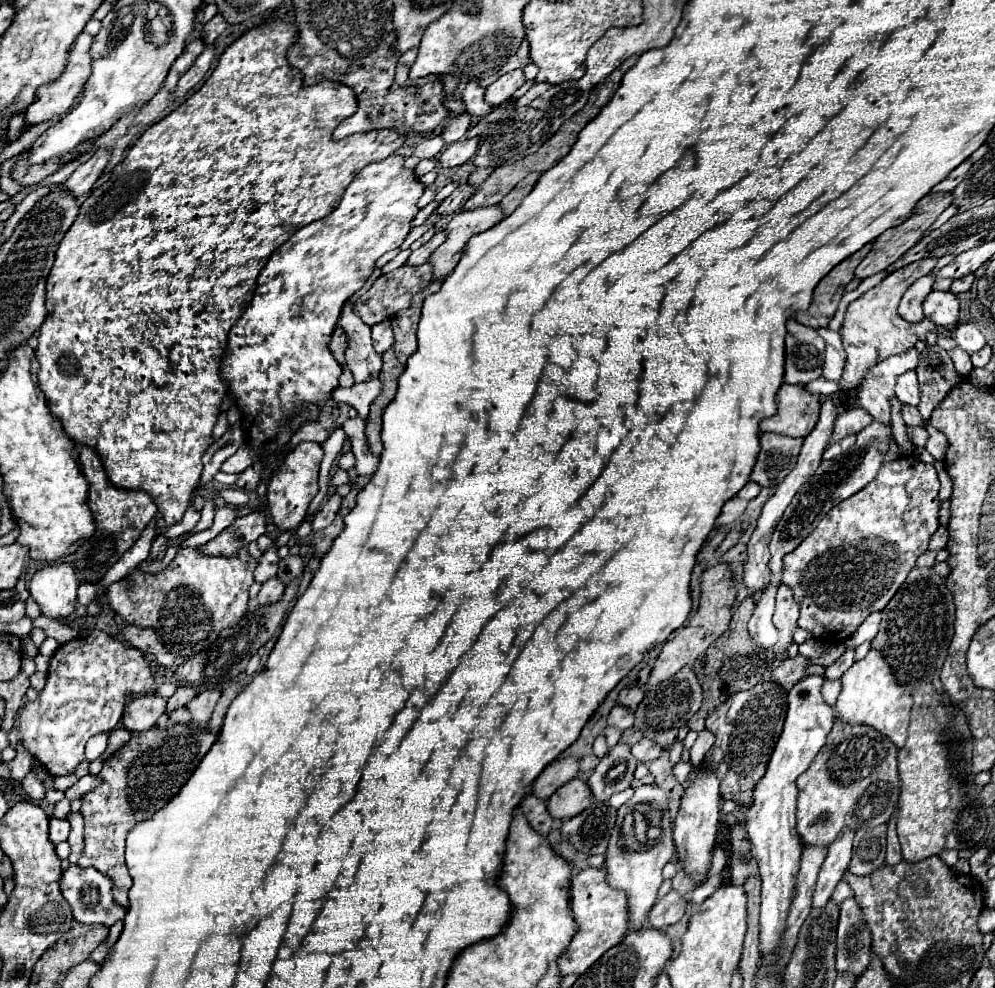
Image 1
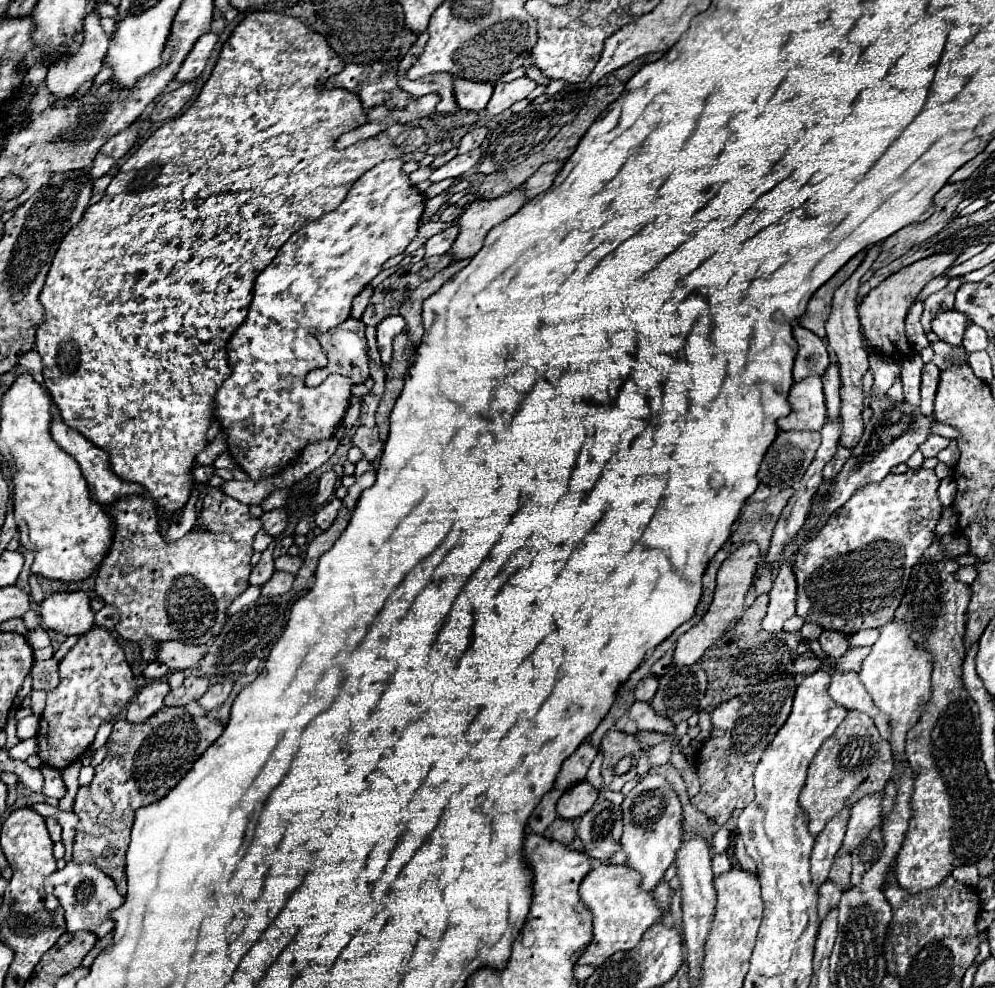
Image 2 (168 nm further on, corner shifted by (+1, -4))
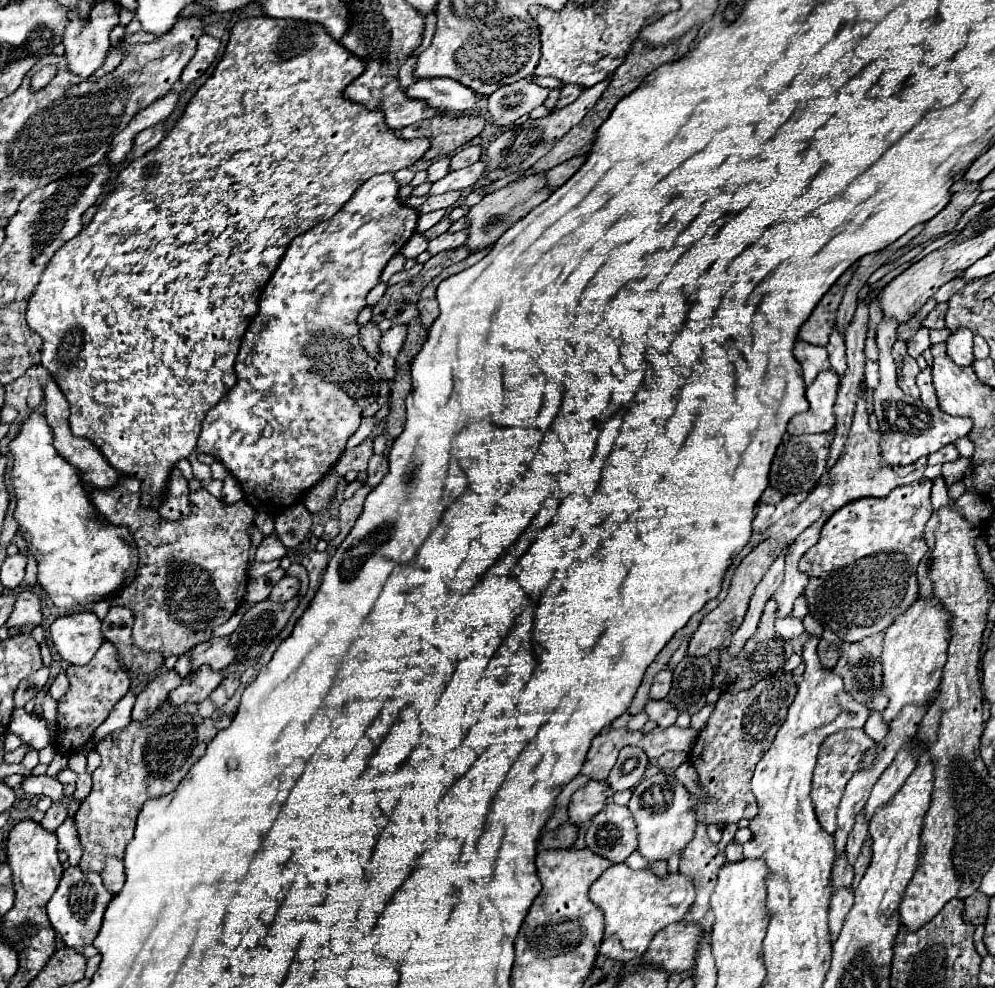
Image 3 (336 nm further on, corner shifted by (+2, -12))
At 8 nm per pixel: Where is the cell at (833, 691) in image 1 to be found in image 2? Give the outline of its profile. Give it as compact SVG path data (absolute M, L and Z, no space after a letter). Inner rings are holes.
M849 712L839 728L821 744L821 750L813 758L807 774L807 782L801 790L799 804L809 814L809 830L817 836L825 824L845 806L853 806L865 794L885 788L893 772L893 754L889 742L879 736L873 720L863 712Z

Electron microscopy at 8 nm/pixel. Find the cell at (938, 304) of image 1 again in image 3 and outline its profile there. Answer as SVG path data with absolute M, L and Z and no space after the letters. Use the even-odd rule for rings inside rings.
M958 328L946 340L948 356L956 364L960 364L960 366L970 366L974 362L974 356L972 356L972 340L974 340L974 334L968 328Z

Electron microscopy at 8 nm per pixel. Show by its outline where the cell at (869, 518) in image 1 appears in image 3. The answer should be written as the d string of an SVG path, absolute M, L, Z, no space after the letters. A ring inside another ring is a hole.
M920 478L912 484L896 486L886 498L860 498L850 502L848 506L832 514L832 518L822 528L818 544L800 558L798 570L810 576L810 582L804 592L810 614L824 628L836 632L840 640L858 642L866 636L884 632L902 612L912 606L912 602L918 600L916 566L928 552L922 532L932 516L930 490L932 480Z

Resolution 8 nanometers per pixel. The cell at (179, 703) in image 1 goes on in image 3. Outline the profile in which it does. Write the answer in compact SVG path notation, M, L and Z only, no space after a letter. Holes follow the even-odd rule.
M194 670L190 672L178 688L174 688L168 696L168 702L172 706L180 704L200 704L210 696L214 688L222 682L222 672L212 672L212 670Z

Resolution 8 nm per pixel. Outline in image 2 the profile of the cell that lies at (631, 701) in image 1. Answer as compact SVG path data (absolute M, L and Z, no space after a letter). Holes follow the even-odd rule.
M647 674L635 688L635 698L637 700L643 700L643 702L649 702L653 700L655 692L657 692L657 686L659 686L659 678L653 676L653 674Z

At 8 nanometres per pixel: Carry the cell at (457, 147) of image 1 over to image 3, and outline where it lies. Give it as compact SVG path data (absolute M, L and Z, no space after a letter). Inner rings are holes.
M482 160L474 162L472 166L468 166L464 170L452 170L452 172L448 172L448 176L444 176L438 182L432 184L430 194L444 194L444 192L450 192L450 190L464 190L464 188L476 184L476 180L482 176L482 172L484 172L484 162Z

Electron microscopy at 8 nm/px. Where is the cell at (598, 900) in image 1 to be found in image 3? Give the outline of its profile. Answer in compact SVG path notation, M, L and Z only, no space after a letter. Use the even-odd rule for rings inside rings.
M616 864L604 870L590 886L590 900L604 914L604 940L600 954L610 960L630 962L642 956L658 930L684 918L694 902L694 886L692 880L682 874L670 874L666 880L660 880L648 868L630 870L626 864Z

